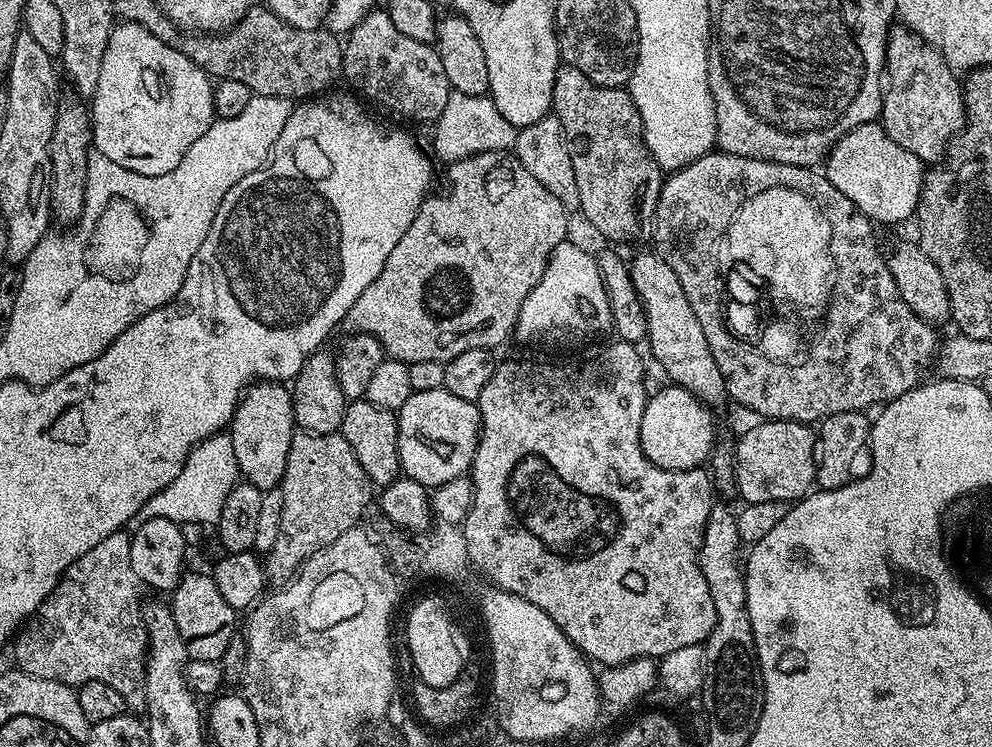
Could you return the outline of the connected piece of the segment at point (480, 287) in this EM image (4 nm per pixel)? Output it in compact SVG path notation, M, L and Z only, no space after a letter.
M511 151L483 152L467 156L447 165L446 171L452 185L441 196L435 196L435 194L425 196L414 222L410 222L410 230L406 230L406 234L398 238L398 246L390 250L390 258L386 258L382 266L382 274L378 274L378 278L374 278L374 282L370 282L370 286L362 290L358 302L350 306L343 322L343 327L348 328L349 333L365 332L367 336L373 336L391 359L400 360L406 365L431 360L447 362L450 358L475 348L496 350L507 336L511 337L515 333L516 319L522 310L522 302L526 302L530 290L538 286L552 251L559 244L565 243L567 237L564 235L568 232L569 209L564 208L562 202L558 202L558 198L554 198L554 194L550 194L550 190L546 190L546 186L542 186L542 182L538 182L538 178L534 178L534 174L530 174L530 170L526 170L526 166L522 166L522 162Z

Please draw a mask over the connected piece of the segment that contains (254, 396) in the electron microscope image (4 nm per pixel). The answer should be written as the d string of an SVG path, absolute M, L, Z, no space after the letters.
M253 382L243 389L240 405L232 416L230 435L234 446L234 458L238 458L238 470L247 483L253 484L261 492L281 487L288 470L288 455L292 445L292 434L297 431L296 419L292 413L292 393L280 382Z

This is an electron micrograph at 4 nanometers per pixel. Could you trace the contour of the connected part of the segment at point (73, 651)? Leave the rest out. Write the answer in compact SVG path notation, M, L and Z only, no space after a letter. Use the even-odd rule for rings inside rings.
M121 530L110 534L110 538L102 538L94 550L86 550L78 562L74 562L62 574L58 586L44 600L42 606L19 629L12 652L16 655L15 667L34 678L50 678L54 682L62 682L79 686L97 680L114 686L118 694L122 694L125 705L132 710L145 707L144 699L144 666L148 654L148 629L144 627L142 615L142 585L138 574L134 574L134 566L130 566L131 535Z

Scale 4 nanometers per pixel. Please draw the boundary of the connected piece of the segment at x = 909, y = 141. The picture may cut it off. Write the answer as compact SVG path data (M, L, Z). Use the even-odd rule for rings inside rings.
M893 26L888 29L888 49L884 51L884 71L880 73L882 110L878 117L878 123L884 127L886 134L890 134L890 138L894 138L894 142L898 142L898 146L902 146L902 150L914 154L921 162L928 166L935 166L941 163L952 137L964 126L964 90L958 76L956 80L956 76L957 73L948 65L946 58L942 58L940 51L934 46L930 46L930 42L923 40L917 32L903 26Z

